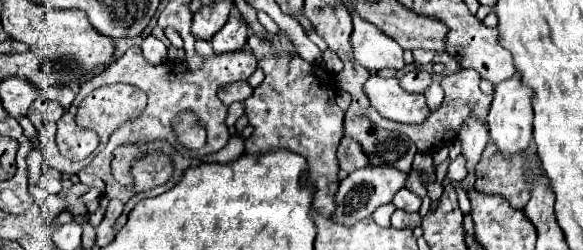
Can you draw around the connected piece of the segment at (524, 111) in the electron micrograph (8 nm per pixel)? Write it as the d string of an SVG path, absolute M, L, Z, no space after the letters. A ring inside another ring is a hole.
M520 74L512 76L510 80L500 82L494 88L494 100L492 100L490 114L488 114L486 122L488 122L488 130L490 130L490 142L496 144L498 152L506 158L512 158L512 156L518 156L518 154L530 150L532 134L534 134L534 128L532 128L534 112L532 112L530 98L532 98L532 90L522 86Z

